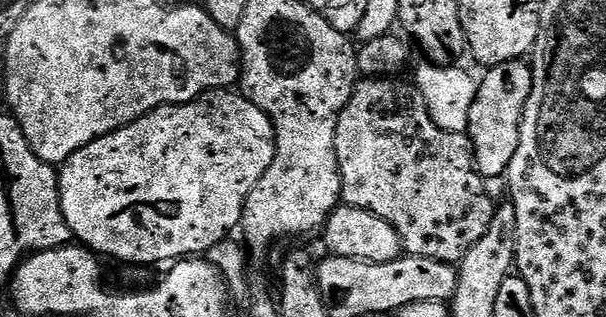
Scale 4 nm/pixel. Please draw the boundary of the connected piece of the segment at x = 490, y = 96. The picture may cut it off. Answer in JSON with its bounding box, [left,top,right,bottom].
[469,61,533,180]

